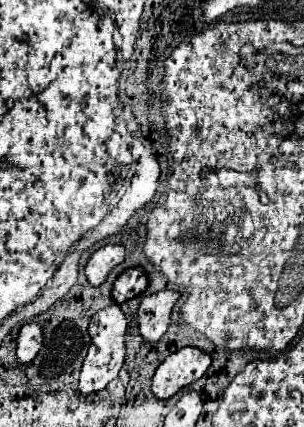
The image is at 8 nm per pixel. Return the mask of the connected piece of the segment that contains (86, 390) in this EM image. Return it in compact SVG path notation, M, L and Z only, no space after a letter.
M111 304L109 308L103 308L95 312L89 320L89 334L91 334L91 346L83 360L81 378L79 378L79 392L81 394L93 394L103 390L121 370L123 358L125 358L125 314L121 312L119 304Z

